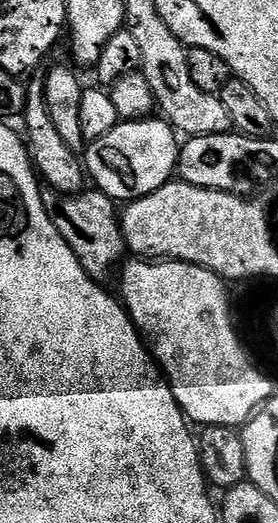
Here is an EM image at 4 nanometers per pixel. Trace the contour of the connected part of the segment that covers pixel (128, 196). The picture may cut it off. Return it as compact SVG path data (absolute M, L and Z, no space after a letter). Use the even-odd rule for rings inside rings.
M121 120L120 124L114 127L111 136L112 145L103 146L104 177L108 180L106 192L109 197L120 203L137 201L139 197L150 195L158 191L158 187L173 180L178 169L178 134L167 121Z

